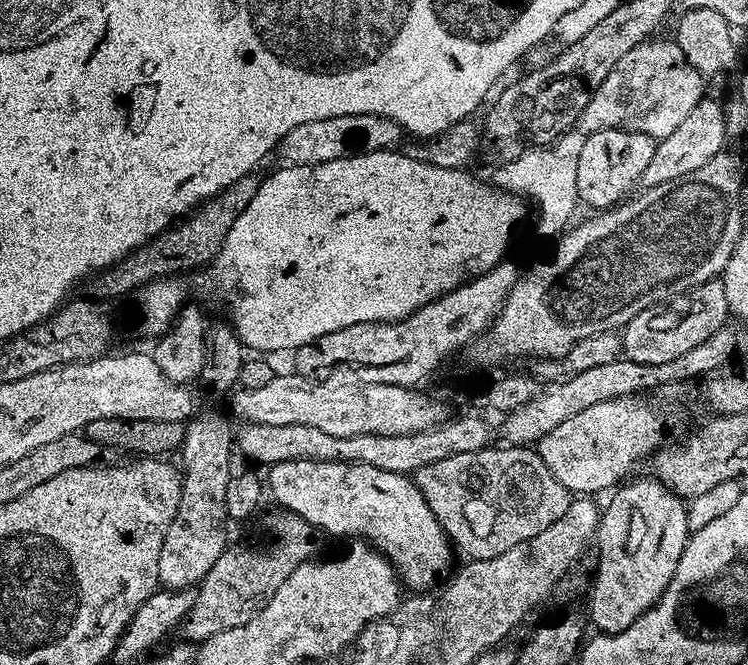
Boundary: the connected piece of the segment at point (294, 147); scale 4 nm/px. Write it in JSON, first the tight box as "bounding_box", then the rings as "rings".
{"bounding_box":[278,114,402,164],"rings":[[[346,114],[294,126],[294,130],[290,130],[280,139],[278,153],[284,159],[281,161],[288,164],[321,164],[358,152],[390,150],[399,145],[401,140],[402,129],[390,118],[378,114]]]}

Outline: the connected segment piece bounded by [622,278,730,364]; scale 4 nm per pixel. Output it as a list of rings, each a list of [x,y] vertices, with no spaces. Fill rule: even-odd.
[[[717,278],[710,282],[702,282],[702,286],[694,289],[695,296],[696,304],[694,301],[688,300],[692,298],[672,298],[659,306],[642,310],[642,314],[638,314],[629,324],[624,325],[622,329],[623,359],[642,362],[643,364],[671,362],[673,358],[687,354],[690,350],[694,350],[694,346],[698,346],[701,342],[706,342],[706,338],[710,338],[710,334],[714,334],[714,330],[718,330],[722,325],[729,323],[730,313],[726,302],[723,279]]]

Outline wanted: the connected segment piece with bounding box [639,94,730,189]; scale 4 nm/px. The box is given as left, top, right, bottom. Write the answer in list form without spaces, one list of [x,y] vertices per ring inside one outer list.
[[[705,94],[690,110],[690,114],[674,130],[674,134],[666,134],[666,138],[657,143],[654,158],[650,158],[650,166],[642,170],[639,187],[641,189],[653,188],[662,182],[674,182],[674,178],[682,178],[682,174],[691,174],[698,170],[698,166],[710,162],[718,153],[725,151],[724,139],[729,139],[728,117],[725,105],[719,104],[712,94]]]

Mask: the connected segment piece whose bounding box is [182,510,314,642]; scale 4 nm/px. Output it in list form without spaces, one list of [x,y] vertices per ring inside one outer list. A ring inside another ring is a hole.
[[[275,511],[268,516],[268,528],[276,535],[276,544],[260,549],[232,546],[221,554],[214,566],[210,566],[195,589],[191,610],[183,617],[185,641],[203,642],[214,634],[222,634],[222,630],[234,630],[234,626],[250,622],[252,615],[272,597],[274,590],[278,590],[298,565],[313,555],[312,525],[293,512]]]

